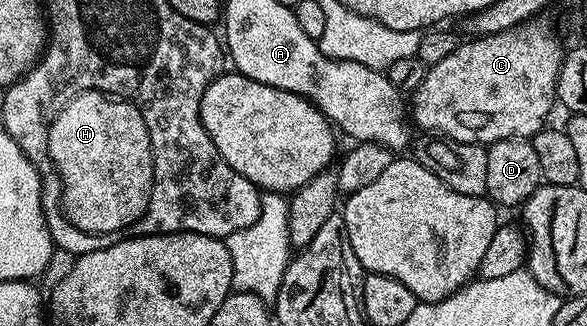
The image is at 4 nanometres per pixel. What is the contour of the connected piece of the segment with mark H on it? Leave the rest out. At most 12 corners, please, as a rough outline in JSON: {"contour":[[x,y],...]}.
{"contour":[[83,91],[55,116],[48,159],[66,218],[132,227],[155,181],[138,107]]}

